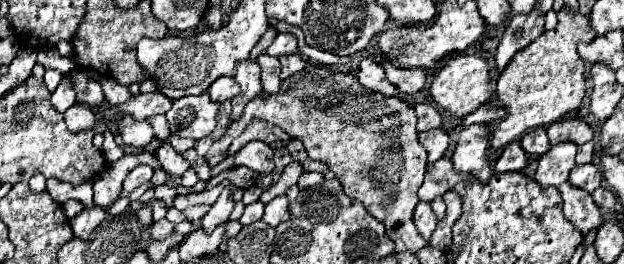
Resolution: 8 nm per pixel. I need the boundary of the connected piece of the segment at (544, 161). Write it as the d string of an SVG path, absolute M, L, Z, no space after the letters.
M558 143L538 157L534 179L540 183L540 187L558 187L564 181L568 181L568 173L574 167L576 149L578 147L574 143Z

